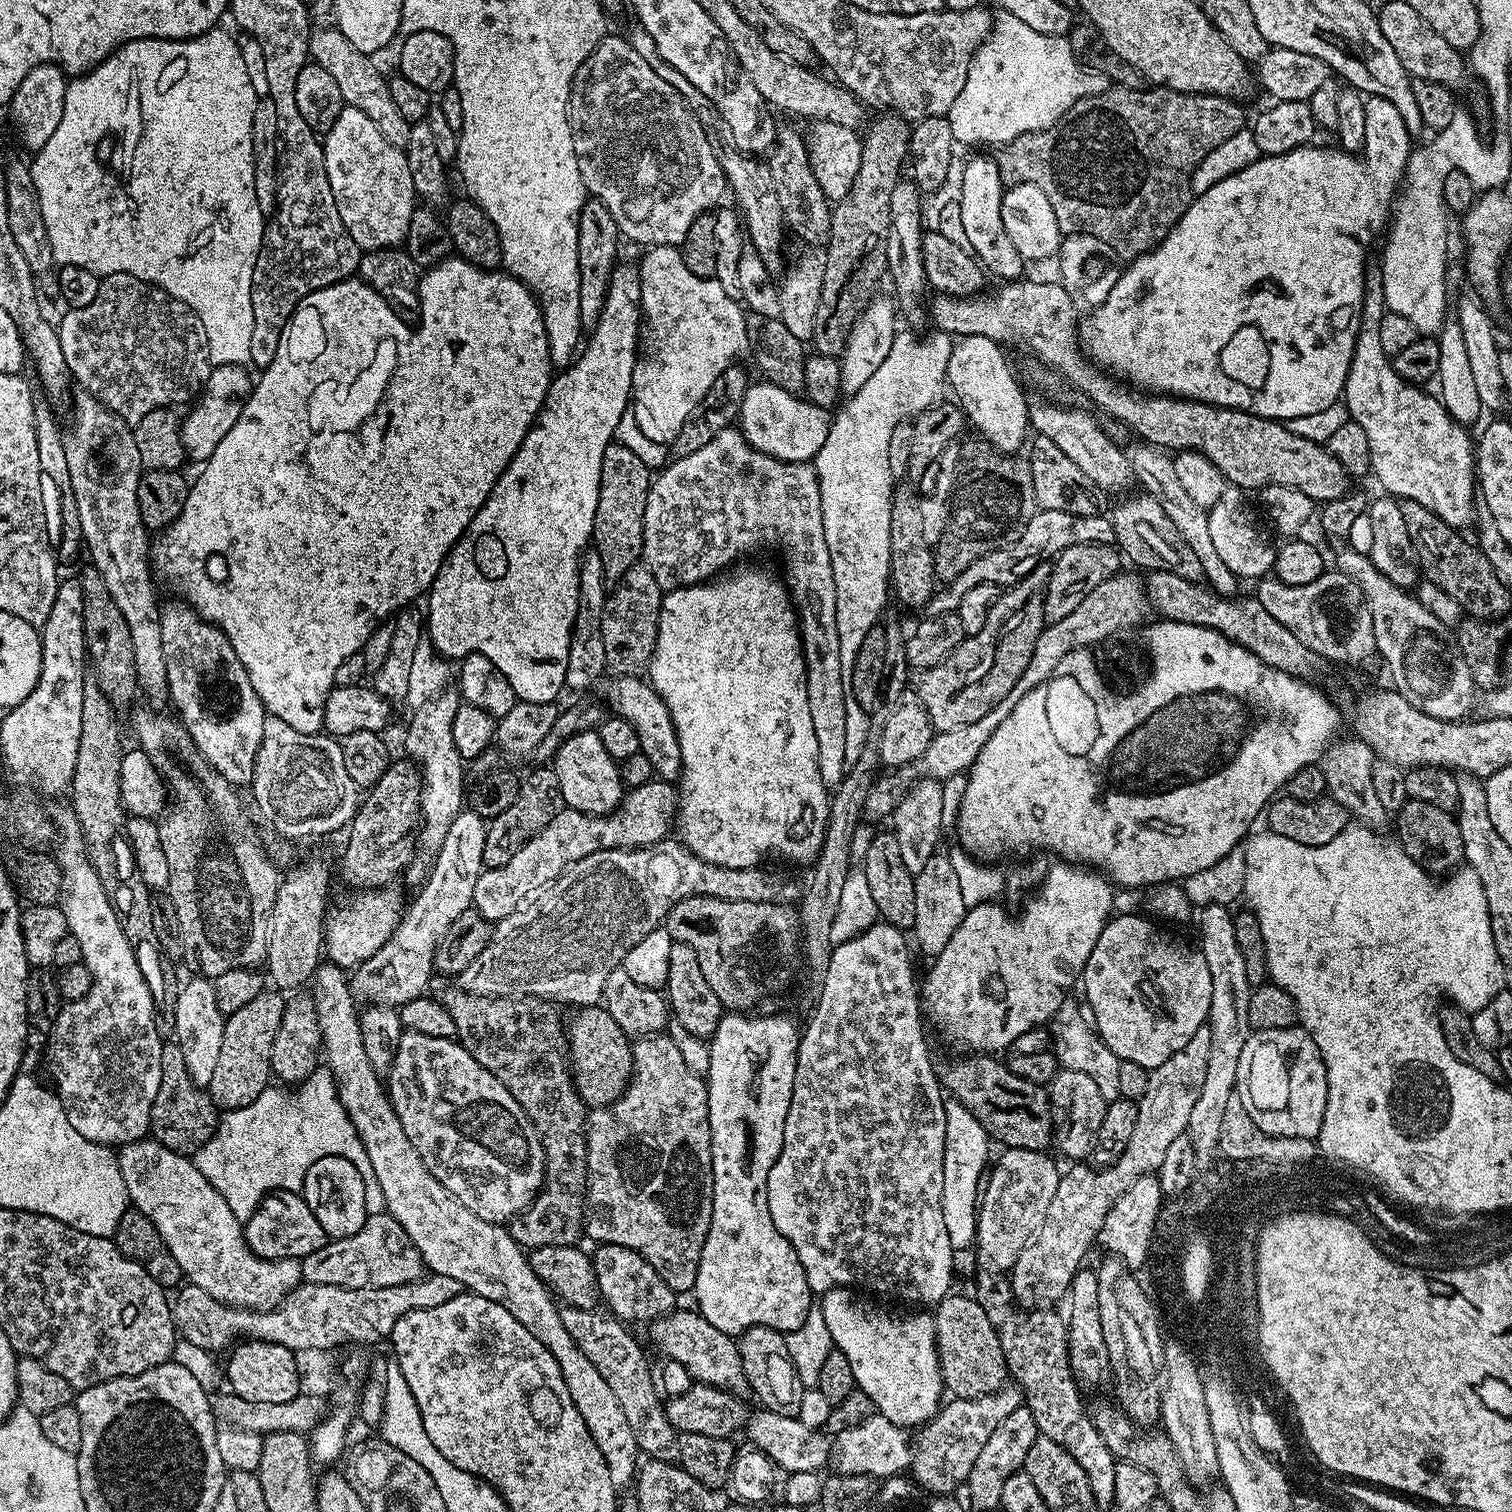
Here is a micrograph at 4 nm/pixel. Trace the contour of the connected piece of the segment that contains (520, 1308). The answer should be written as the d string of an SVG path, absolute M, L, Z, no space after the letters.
M331 962L321 963L315 973L315 984L322 1056L325 1061L328 1059L326 1067L336 1080L336 1094L370 1158L370 1166L374 1166L374 1178L378 1178L378 1186L382 1186L386 1212L397 1220L398 1226L402 1226L410 1242L420 1251L420 1258L429 1273L454 1278L476 1296L498 1302L498 1306L510 1310L510 1314L514 1314L514 1318L518 1318L518 1322L522 1322L522 1326L550 1350L562 1370L574 1406L606 1459L611 1482L618 1490L627 1489L638 1472L639 1437L623 1413L614 1390L586 1354L578 1350L574 1338L570 1338L570 1330L566 1330L562 1322L557 1301L538 1274L530 1270L525 1249L512 1237L511 1231L504 1224L486 1222L486 1218L478 1218L474 1210L466 1210L466 1206L462 1206L462 1202L458 1202L458 1198L430 1174L426 1162L422 1162L418 1150L414 1150L410 1138L406 1138L382 1076L366 1058L359 1030L358 1006L345 969Z

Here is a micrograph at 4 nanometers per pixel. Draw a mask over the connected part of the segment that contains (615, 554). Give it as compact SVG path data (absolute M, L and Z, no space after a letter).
M613 442L602 454L602 478L598 490L598 510L594 514L591 547L602 558L602 570L609 581L619 582L626 570L641 563L644 550L644 515L650 487L650 469L634 450Z

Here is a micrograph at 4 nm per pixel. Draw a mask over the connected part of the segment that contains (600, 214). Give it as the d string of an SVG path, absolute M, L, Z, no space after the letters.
M585 199L578 214L578 318L580 327L591 330L602 318L602 306L612 281L612 269L618 263L616 251L622 245L622 237L614 218L600 200Z

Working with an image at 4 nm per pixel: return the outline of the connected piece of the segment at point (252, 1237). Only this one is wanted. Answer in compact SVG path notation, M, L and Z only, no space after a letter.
M270 1192L260 1201L254 1214L244 1224L244 1237L253 1257L266 1260L300 1260L314 1251L321 1250L326 1237L314 1210L305 1202L300 1192Z

